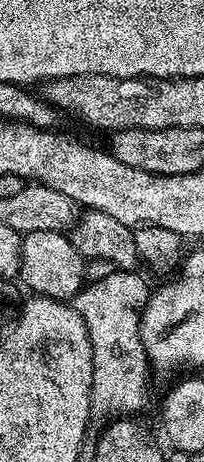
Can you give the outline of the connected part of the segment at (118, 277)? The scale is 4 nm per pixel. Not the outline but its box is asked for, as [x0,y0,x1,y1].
[72,269,152,420]

